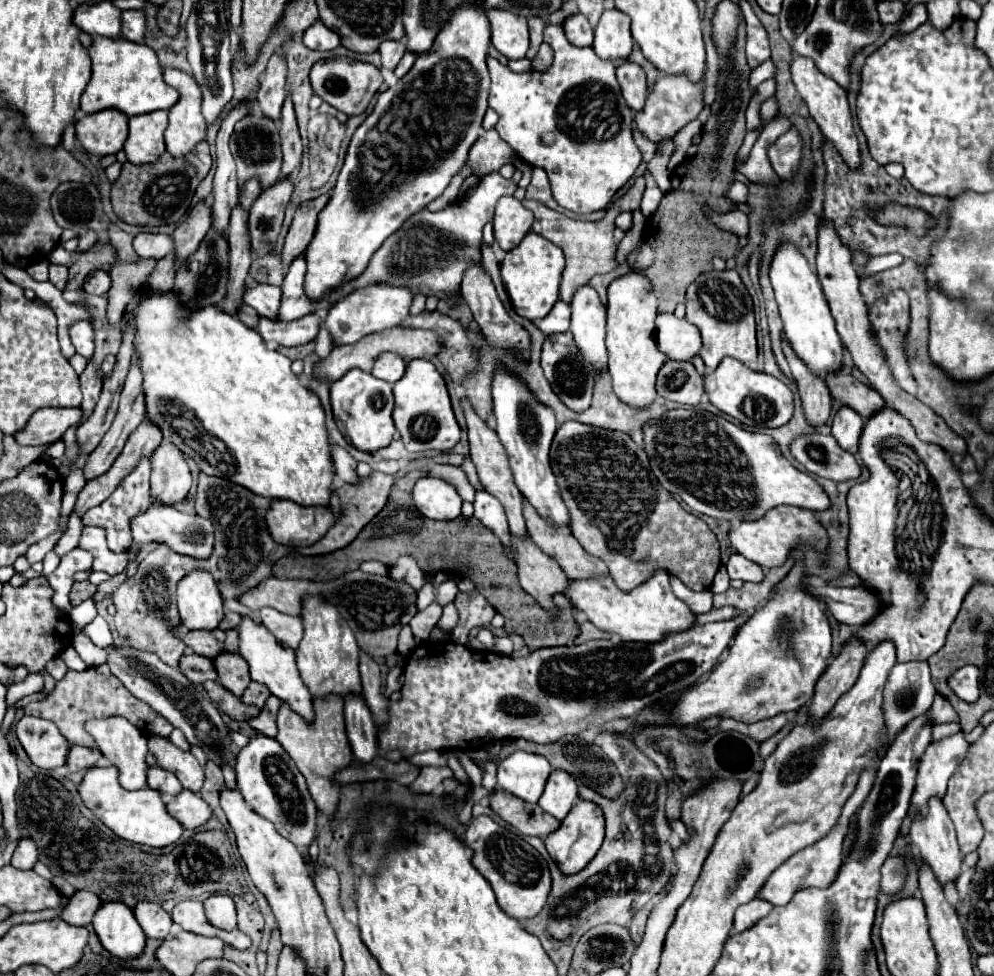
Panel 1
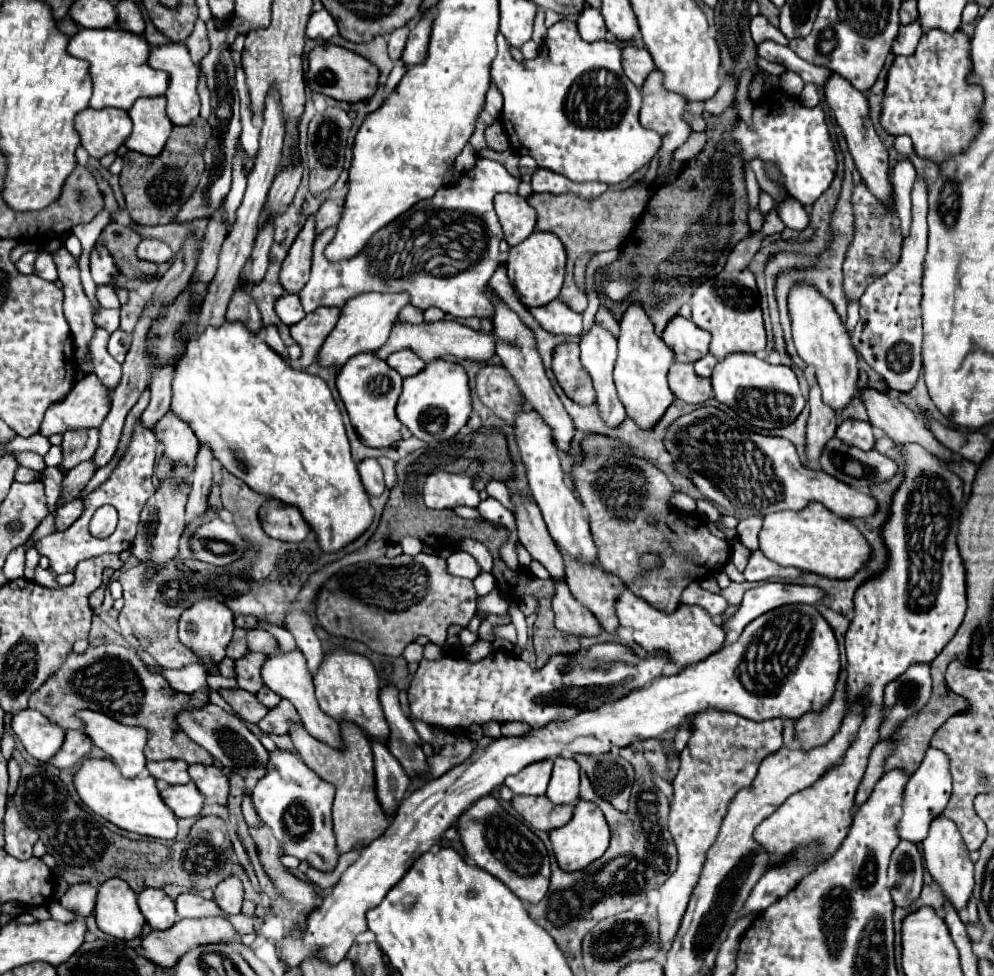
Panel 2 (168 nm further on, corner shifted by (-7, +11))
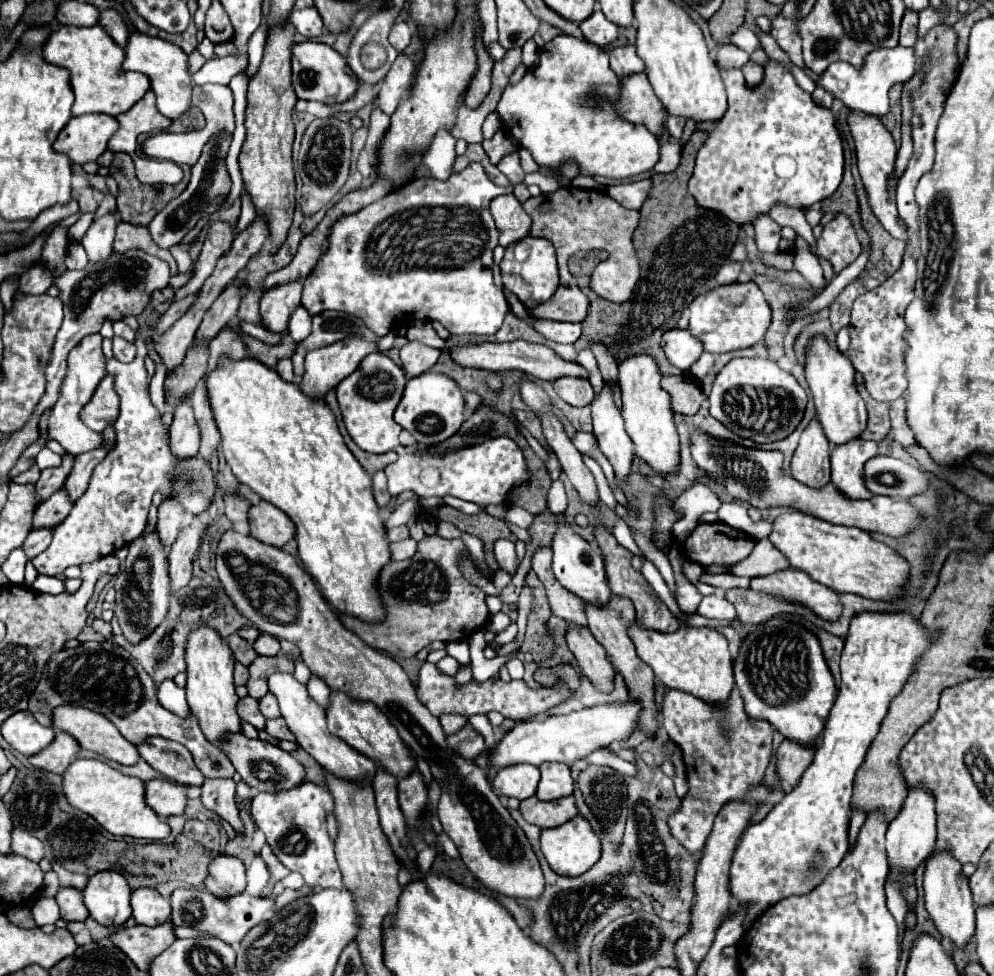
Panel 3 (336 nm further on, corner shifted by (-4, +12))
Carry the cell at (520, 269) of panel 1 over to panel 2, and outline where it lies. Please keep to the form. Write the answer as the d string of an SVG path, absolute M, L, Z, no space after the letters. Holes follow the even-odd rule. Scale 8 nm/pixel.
M535 230L529 238L525 238L521 244L509 250L507 274L517 292L517 298L527 308L549 304L559 296L563 286L563 276L565 276L565 248L561 246L561 240L551 232Z

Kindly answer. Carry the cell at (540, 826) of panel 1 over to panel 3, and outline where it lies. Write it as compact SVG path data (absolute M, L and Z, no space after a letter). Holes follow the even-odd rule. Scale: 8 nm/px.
M534 795L520 801L520 813L528 823L546 829L546 827L558 827L564 821L570 821L578 813L578 809L574 805L572 795L556 801L540 801Z

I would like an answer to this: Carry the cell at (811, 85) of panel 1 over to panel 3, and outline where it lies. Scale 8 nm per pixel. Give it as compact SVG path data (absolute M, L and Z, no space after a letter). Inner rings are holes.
M850 111L848 117L848 127L854 137L856 145L856 157L858 157L858 171L872 207L872 213L878 217L882 227L896 239L906 241L906 225L902 225L902 219L898 217L896 209L896 199L894 199L894 181L892 181L892 171L894 171L894 159L896 159L896 145L888 129L882 125L882 121L874 115L862 115L858 111Z

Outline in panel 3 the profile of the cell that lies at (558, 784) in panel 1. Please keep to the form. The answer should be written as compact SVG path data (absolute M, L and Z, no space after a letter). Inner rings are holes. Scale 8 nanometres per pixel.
M546 763L540 765L542 779L538 783L536 797L542 801L552 801L560 797L568 797L574 791L574 781L570 777L570 767L562 763Z

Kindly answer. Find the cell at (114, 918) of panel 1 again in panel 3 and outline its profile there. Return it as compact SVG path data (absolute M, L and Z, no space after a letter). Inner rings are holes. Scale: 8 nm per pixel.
M98 871L82 893L90 917L104 927L122 927L132 917L132 889L116 871Z

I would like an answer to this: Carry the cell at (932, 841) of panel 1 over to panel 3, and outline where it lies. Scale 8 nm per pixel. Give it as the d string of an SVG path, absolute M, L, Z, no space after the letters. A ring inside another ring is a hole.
M934 849L924 861L924 893L926 909L942 937L948 937L958 947L964 947L974 933L974 901L968 877L962 875L962 863L956 861L950 849Z

